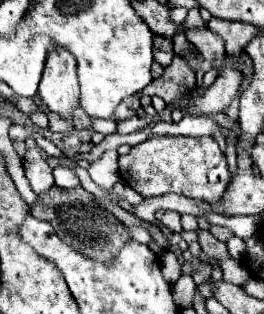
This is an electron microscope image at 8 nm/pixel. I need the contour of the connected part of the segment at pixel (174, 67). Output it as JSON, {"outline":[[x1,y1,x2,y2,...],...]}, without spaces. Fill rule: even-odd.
{"outline":[[176,56,172,60,172,64,164,68,162,78,152,80,152,84,148,84,142,90,142,94,160,96,166,104,172,104,174,100,182,98,184,94,188,94,194,88,196,88,196,74,180,56]]}

